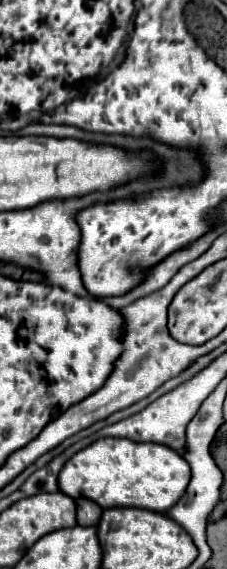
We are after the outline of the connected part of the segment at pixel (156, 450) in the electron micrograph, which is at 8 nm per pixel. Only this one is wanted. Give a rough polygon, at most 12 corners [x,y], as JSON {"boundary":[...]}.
{"boundary":[[103,437],[59,489],[103,509],[167,513],[191,469],[167,445]]}

